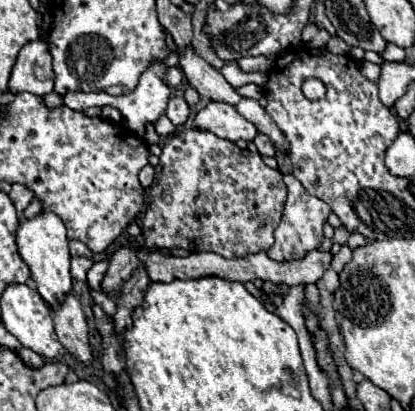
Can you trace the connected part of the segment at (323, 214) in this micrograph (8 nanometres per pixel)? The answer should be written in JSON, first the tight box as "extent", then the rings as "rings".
{"extent":[267,174,331,262],"rings":[[[285,174],[283,180],[287,184],[287,202],[285,202],[285,210],[283,210],[281,224],[275,230],[275,244],[267,250],[267,256],[271,260],[275,260],[275,262],[301,260],[307,252],[319,248],[321,242],[323,242],[323,224],[325,224],[327,216],[331,214],[331,208],[323,200],[311,196],[301,186],[301,182],[295,176]]]}

